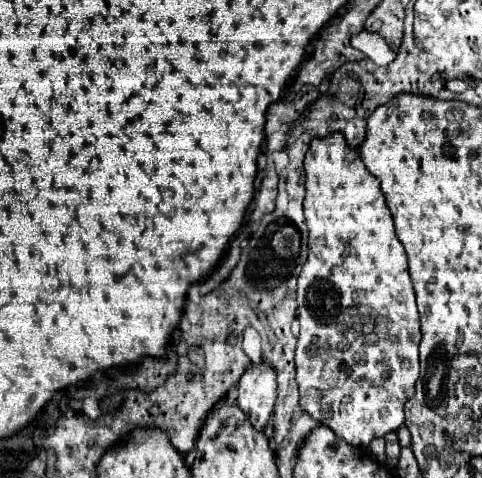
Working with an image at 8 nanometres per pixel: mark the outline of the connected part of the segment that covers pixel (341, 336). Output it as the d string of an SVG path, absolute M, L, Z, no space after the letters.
M340 133L328 135L324 139L312 141L306 161L306 199L304 199L304 213L308 223L308 259L298 275L298 321L300 321L300 335L296 345L296 381L300 387L300 407L314 417L318 423L330 427L340 439L352 443L356 447L366 447L374 437L384 437L390 431L396 431L404 423L404 403L408 397L414 395L414 383L420 373L418 363L418 343L420 343L420 319L416 309L414 287L406 267L406 251L400 239L394 233L394 221L390 209L386 205L384 193L380 189L380 179L374 177L362 163L360 155L346 147L346 139Z

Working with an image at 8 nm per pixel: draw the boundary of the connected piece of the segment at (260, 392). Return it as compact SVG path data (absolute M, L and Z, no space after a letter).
M252 365L244 371L238 383L236 405L248 415L252 427L262 431L272 415L276 401L276 373L270 365Z

